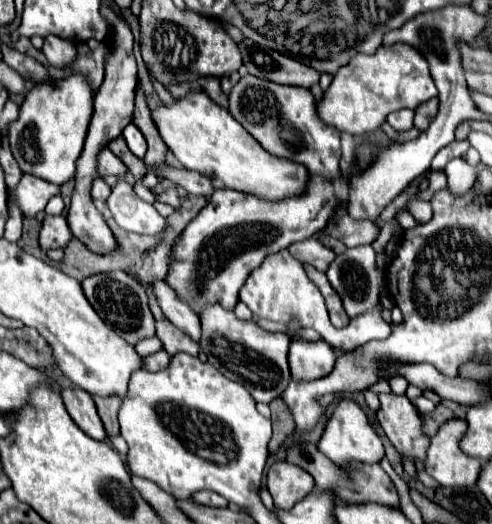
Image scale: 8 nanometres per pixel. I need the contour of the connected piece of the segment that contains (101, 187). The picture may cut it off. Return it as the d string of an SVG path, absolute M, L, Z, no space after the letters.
M99 177L99 179L95 179L93 189L91 189L93 199L101 199L101 201L105 201L105 199L109 197L109 193L111 193L111 187L109 187L101 177Z

